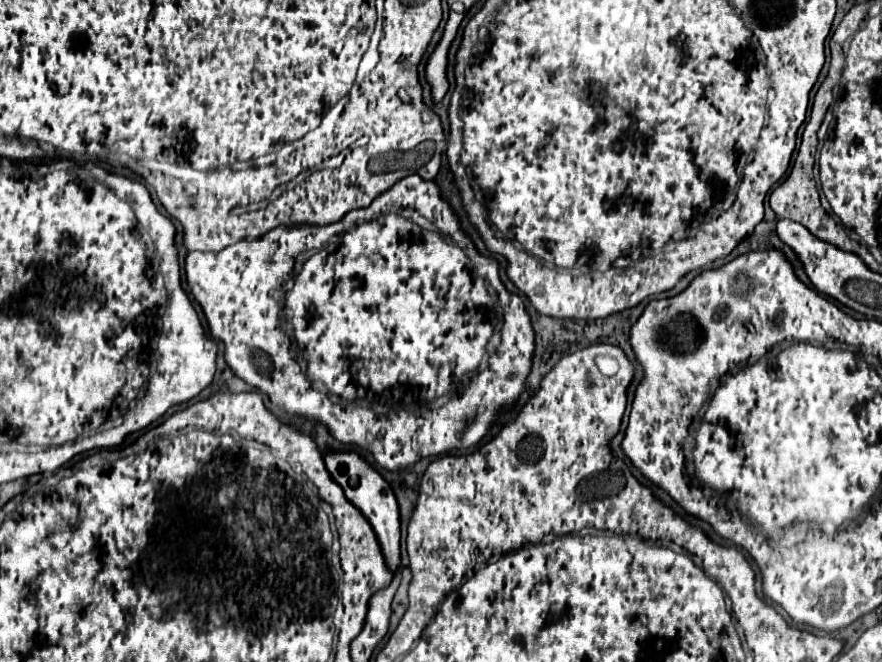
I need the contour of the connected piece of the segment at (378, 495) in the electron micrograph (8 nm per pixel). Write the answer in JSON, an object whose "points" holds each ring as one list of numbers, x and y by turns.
{"points":[[327,451,323,455,325,467,329,475,341,485,345,491,345,497,369,519,371,527,377,533,377,539,381,543,383,555,387,559,387,565,391,571,399,567,399,539,401,539,401,529,399,529,399,505,395,501,395,495,389,487,389,483,355,451]]}

